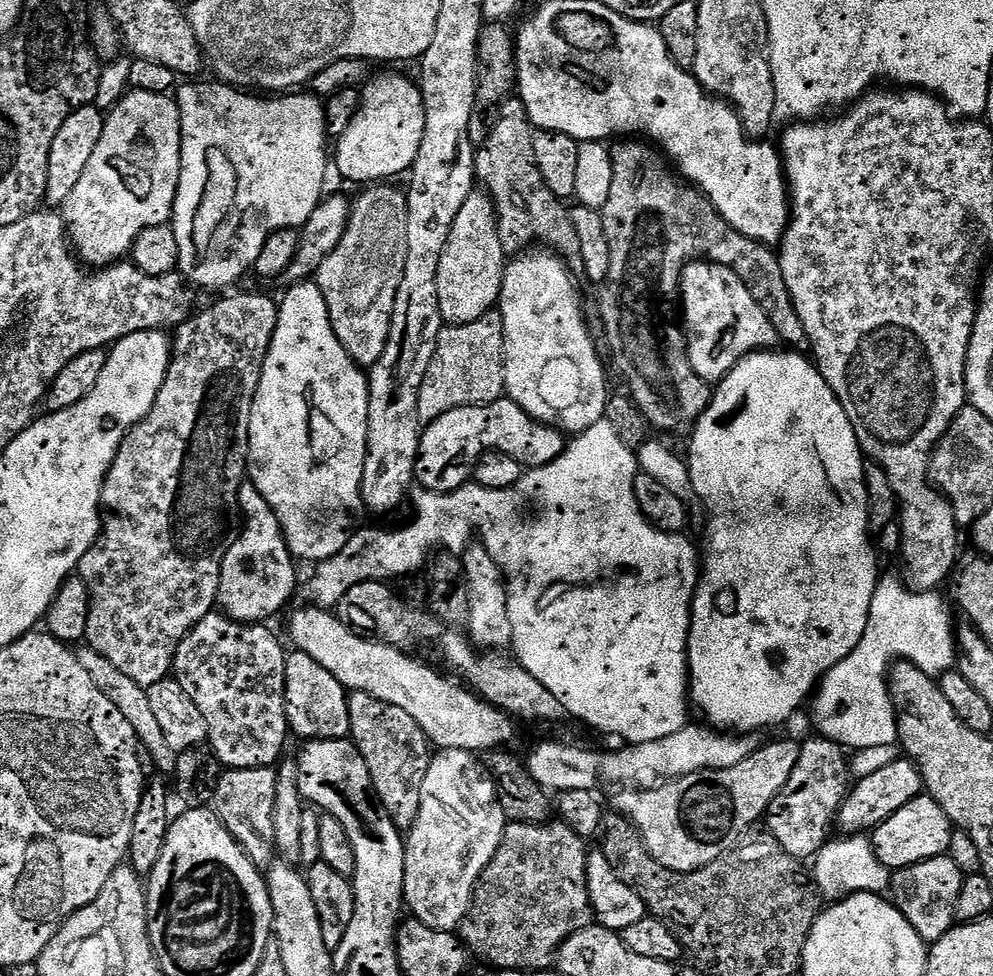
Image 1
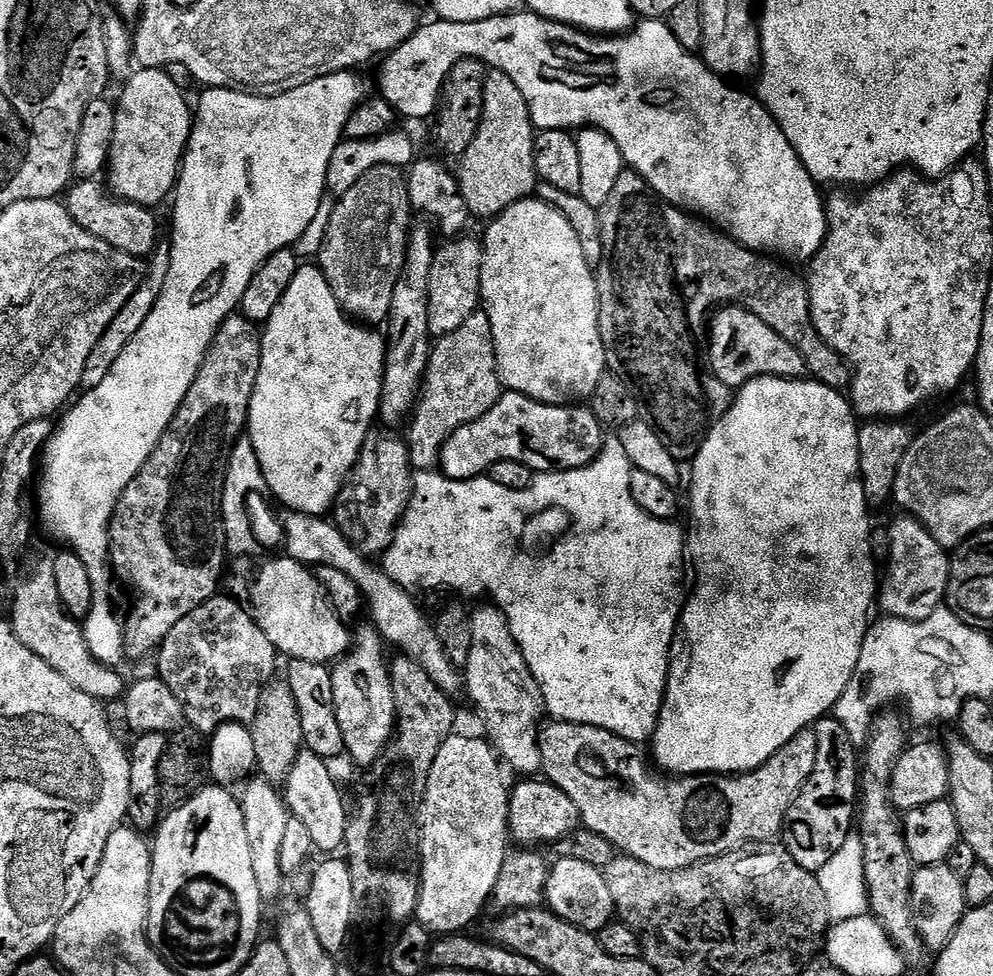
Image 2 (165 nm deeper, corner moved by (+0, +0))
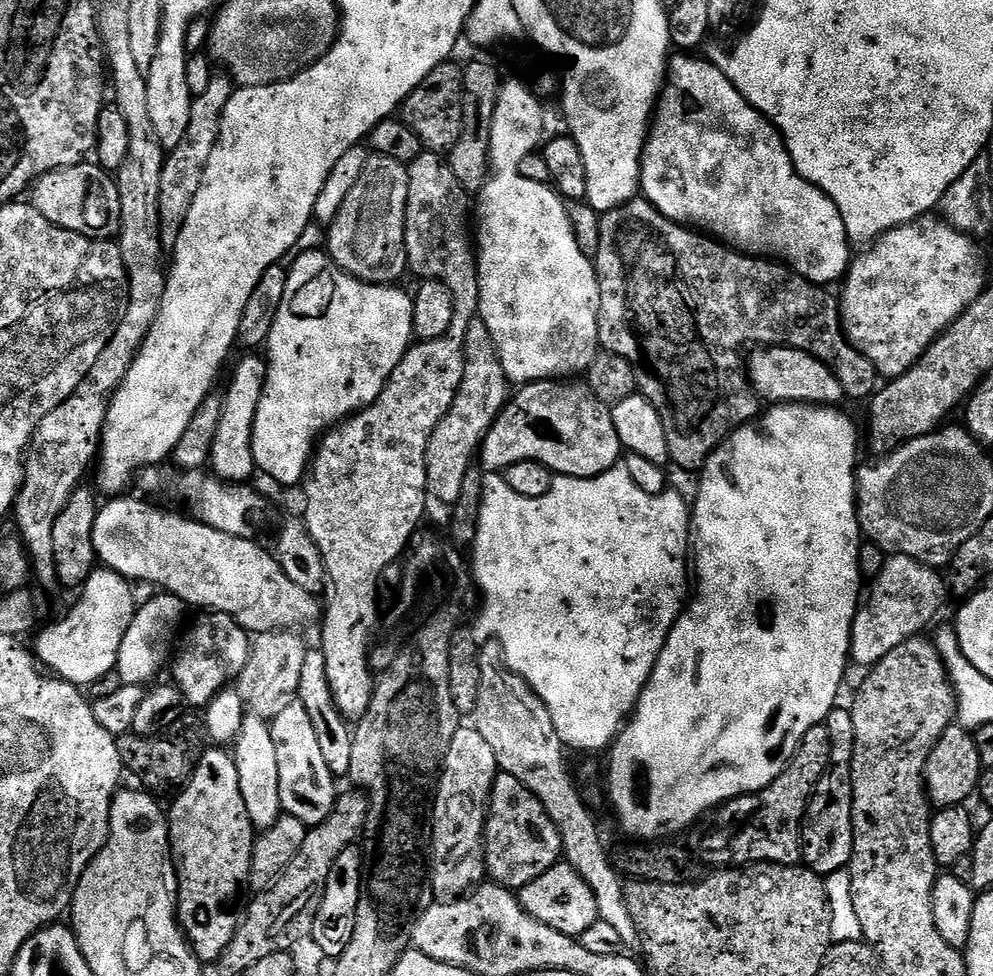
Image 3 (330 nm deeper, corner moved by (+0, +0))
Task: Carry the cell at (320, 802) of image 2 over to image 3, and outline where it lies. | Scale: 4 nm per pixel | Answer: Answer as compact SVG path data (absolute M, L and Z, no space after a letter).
M299 698L289 699L271 717L270 727L276 743L274 750L278 761L281 809L309 826L326 822L330 810L334 810L336 805L338 780L330 774L330 766L326 766L322 749L318 747L318 738L314 734L314 726L306 715L306 706L302 706Z

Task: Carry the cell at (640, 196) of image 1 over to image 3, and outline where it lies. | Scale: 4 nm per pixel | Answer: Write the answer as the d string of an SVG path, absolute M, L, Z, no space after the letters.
M637 198L626 202L622 206L618 206L614 210L603 213L600 217L600 229L602 230L602 242L598 246L598 254L594 258L596 265L596 277L600 283L600 313L598 314L598 334L600 335L600 347L603 351L613 352L618 354L622 358L626 358L636 367L636 377L638 378L638 392L639 395L644 396L654 406L654 410L658 410L658 414L662 418L662 426L666 430L666 442L668 443L668 459L674 465L677 464L684 472L693 472L693 474L699 473L703 469L704 463L710 458L710 454L715 448L717 448L723 440L728 439L728 435L736 431L738 428L743 428L746 424L751 424L761 415L762 412L762 401L759 396L756 395L756 391L752 389L752 382L748 379L748 369L746 367L746 351L744 347L747 344L756 344L752 346L771 346L774 348L797 348L803 352L808 352L811 356L818 357L823 364L832 368L832 373L838 378L838 382L842 382L844 387L844 395L850 401L861 400L861 402L867 401L869 397L875 393L878 387L878 373L876 367L870 362L870 358L866 358L854 345L849 344L847 336L844 335L844 325L840 322L840 301L835 295L828 296L829 289L827 287L811 284L806 278L802 278L797 272L792 271L791 268L785 266L780 262L769 263L767 259L759 256L749 256L743 252L738 252L734 248L729 248L727 244L707 235L701 234L699 231L693 230L691 227L685 226L683 223L666 218L661 212L658 211L649 200L643 198Z

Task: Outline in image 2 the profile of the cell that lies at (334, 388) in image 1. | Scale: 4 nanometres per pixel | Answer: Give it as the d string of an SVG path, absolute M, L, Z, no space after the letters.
M302 266L294 274L294 282L282 294L282 302L270 314L268 323L263 325L260 338L260 369L258 370L258 382L254 386L254 394L250 398L248 407L248 423L246 425L247 439L252 441L254 450L258 454L258 462L262 466L262 474L266 478L268 492L276 495L285 505L285 509L311 516L327 517L333 511L334 505L339 501L340 492L347 484L349 476L356 463L360 461L360 451L373 431L372 423L377 423L380 414L380 399L382 398L382 386L384 385L384 363L388 357L386 340L379 331L365 326L351 319L347 312L341 308L338 298L334 298L334 290L330 290L330 282L326 282L323 272L319 267Z

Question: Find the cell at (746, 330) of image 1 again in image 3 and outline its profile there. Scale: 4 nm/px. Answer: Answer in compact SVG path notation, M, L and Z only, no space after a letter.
M765 347L763 350L747 357L746 367L752 389L761 401L777 404L823 404L836 406L845 399L842 382L832 373L832 368L826 366L816 356L797 348Z

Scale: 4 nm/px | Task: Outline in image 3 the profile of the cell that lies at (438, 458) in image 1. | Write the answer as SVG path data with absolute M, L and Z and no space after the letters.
M564 378L533 380L532 383L523 385L519 391L517 396L515 393L504 405L500 417L492 423L479 446L478 464L481 464L479 467L485 473L500 474L504 469L514 466L514 462L527 460L542 462L542 466L549 468L556 476L577 476L578 478L590 478L617 467L622 449L618 430L614 430L611 407L603 404L588 389L587 383L569 382Z

